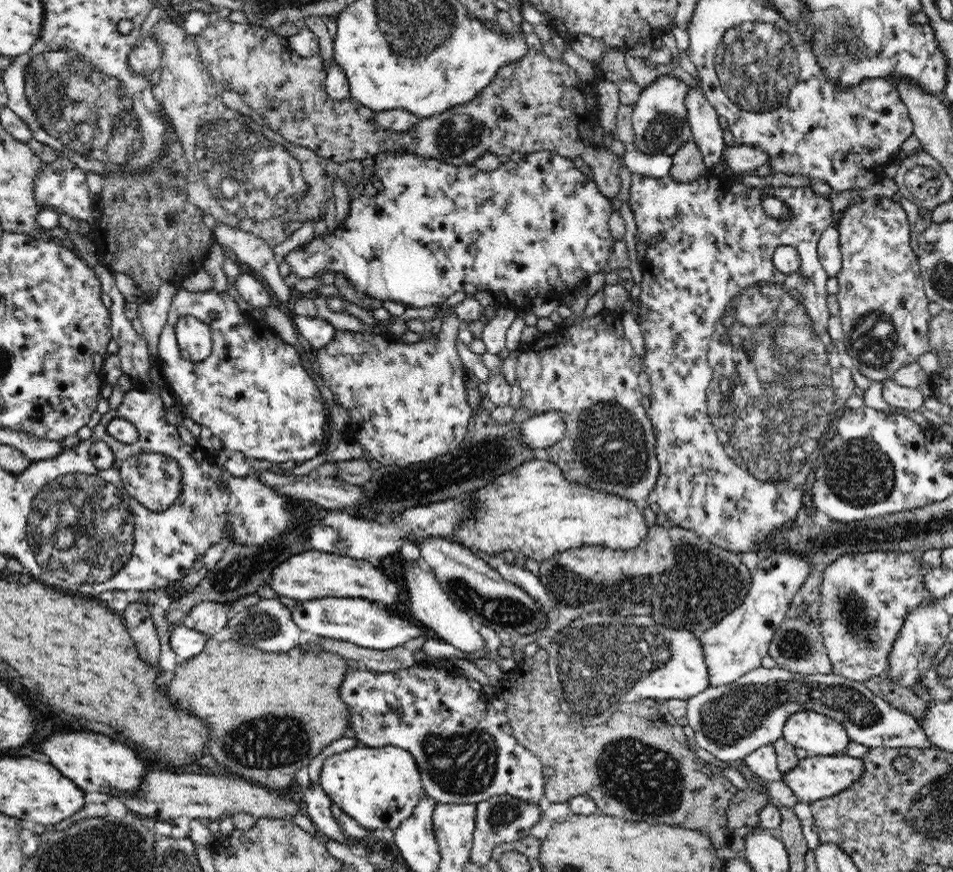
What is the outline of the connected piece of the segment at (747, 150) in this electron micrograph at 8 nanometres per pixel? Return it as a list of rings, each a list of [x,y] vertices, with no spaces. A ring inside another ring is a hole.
[[[749,144],[726,146],[717,165],[710,170],[712,174],[724,173],[724,162],[727,168],[737,174],[755,170],[759,166],[769,163],[769,154]]]

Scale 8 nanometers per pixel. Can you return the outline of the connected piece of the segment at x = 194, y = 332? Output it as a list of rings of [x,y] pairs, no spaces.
[[[184,316],[176,322],[175,330],[181,356],[185,360],[200,362],[210,356],[212,332],[204,322],[194,316]]]

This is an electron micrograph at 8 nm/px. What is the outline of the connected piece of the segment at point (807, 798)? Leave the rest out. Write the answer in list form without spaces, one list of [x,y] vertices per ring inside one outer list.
[[[814,755],[802,758],[798,764],[788,772],[783,774],[783,781],[786,786],[791,788],[798,803],[812,804],[816,800],[831,798],[838,795],[838,792],[844,792],[846,788],[851,787],[862,774],[863,762],[860,758],[854,758],[850,755]]]

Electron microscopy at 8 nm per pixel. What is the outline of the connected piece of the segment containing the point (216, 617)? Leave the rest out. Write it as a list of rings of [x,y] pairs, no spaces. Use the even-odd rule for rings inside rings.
[[[206,601],[191,608],[182,624],[211,637],[226,626],[232,612],[229,603]]]

